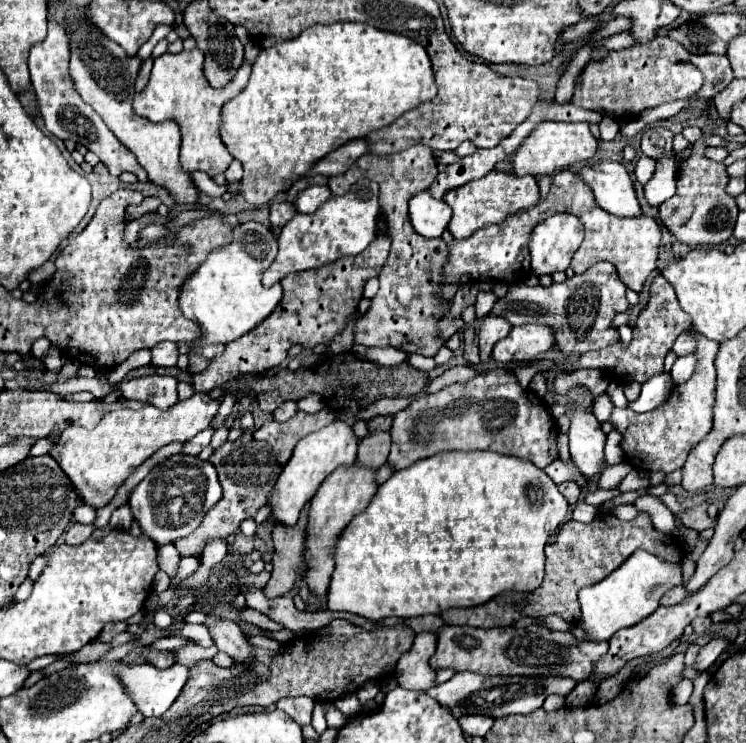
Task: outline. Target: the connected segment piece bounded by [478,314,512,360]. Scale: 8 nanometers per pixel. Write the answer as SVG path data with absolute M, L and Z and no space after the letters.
M488 314L484 318L484 324L478 332L478 346L480 346L480 360L488 360L492 346L508 336L508 330L512 330L512 324L508 324L508 320L504 320L502 316L496 314Z

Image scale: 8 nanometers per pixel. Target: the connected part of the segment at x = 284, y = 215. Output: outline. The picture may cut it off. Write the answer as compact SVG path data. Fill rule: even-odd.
M276 202L270 206L270 224L274 228L282 228L284 224L288 224L288 220L292 220L294 214L296 214L296 210L290 204Z

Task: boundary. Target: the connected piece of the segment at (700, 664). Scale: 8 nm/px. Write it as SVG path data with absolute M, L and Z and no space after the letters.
M718 638L718 640L710 640L710 644L702 646L696 660L694 660L694 670L696 672L704 672L710 668L710 664L720 656L720 652L724 652L728 646L726 638Z

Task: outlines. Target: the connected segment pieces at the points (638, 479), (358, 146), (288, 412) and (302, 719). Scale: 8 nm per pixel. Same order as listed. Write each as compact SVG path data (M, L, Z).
M632 470L628 476L622 478L622 482L618 484L620 492L630 492L630 490L638 490L638 488L648 488L650 486L650 478L644 476L638 470Z
M350 140L348 144L340 146L338 150L330 152L326 158L322 158L310 172L308 176L314 176L314 174L324 174L324 176L336 176L336 174L342 174L346 172L362 154L368 152L368 146L366 146L366 140Z
M288 400L288 402L280 404L280 406L278 406L278 410L274 410L272 418L274 418L276 422L286 422L286 420L290 420L290 418L292 418L296 412L298 412L298 406L296 406L296 402Z
M304 696L302 698L284 698L276 704L276 708L286 712L298 726L306 726L306 724L310 724L314 702Z

